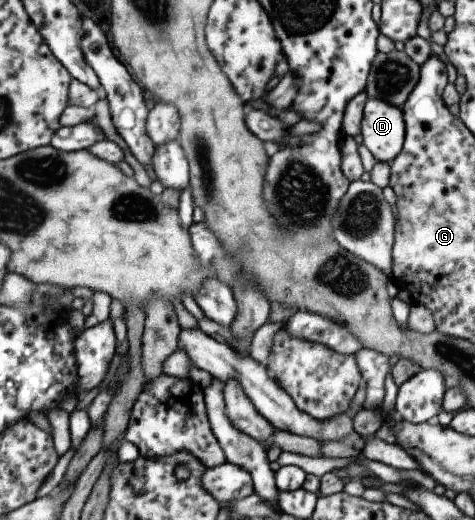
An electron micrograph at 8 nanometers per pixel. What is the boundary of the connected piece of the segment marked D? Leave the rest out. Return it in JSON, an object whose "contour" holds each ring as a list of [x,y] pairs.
{"contour":[[[367,97],[360,120],[362,144],[379,162],[389,163],[401,150],[405,124],[401,108]]]}

